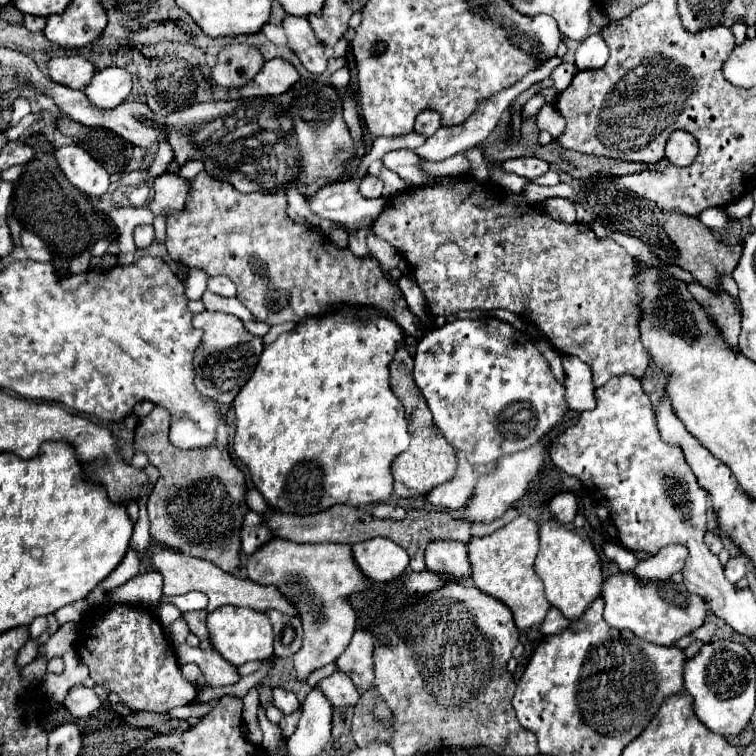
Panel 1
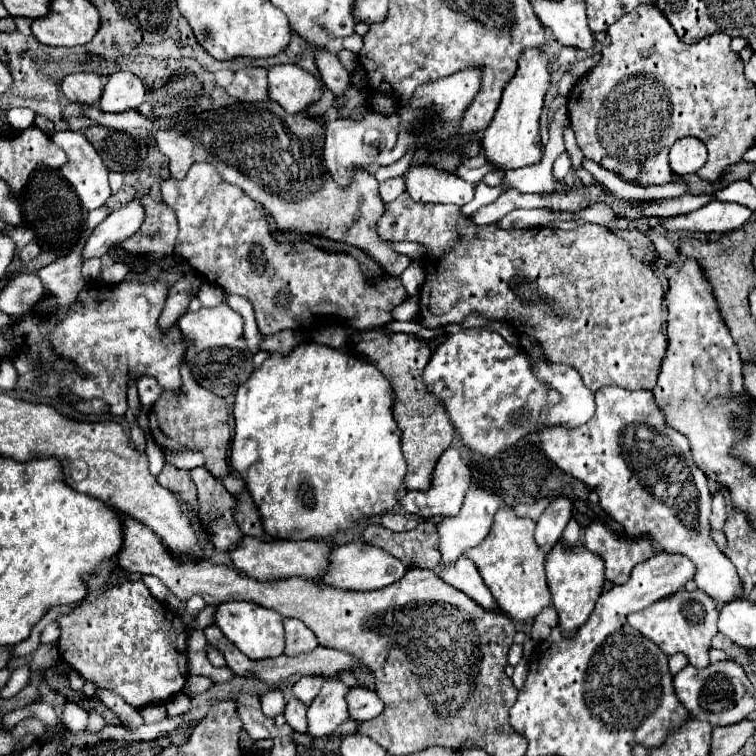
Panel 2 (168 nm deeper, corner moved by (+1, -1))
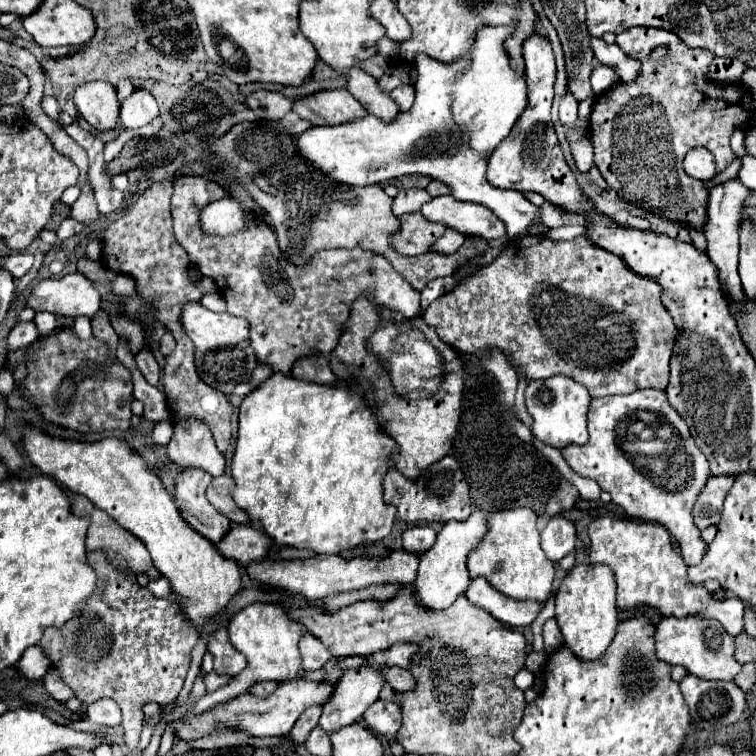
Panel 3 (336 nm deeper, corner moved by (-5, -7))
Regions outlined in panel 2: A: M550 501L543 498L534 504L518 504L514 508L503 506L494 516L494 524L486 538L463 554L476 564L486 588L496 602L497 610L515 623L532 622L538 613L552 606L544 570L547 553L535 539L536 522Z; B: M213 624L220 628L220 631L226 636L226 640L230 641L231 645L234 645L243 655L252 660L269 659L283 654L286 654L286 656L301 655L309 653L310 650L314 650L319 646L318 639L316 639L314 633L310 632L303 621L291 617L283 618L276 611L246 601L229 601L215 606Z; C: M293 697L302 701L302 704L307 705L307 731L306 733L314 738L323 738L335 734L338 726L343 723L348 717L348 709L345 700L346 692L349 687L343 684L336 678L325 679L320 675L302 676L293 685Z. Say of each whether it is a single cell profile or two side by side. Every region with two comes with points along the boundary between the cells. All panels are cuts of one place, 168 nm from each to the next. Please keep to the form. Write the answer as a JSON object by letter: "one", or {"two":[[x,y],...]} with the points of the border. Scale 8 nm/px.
{"A":{"two":[[513,508],[513,511],[518,516],[529,517],[536,521]]},"B":{"two":[[283,618],[284,636],[283,653]]},"C":{"two":[[325,679],[317,693],[308,706]]}}

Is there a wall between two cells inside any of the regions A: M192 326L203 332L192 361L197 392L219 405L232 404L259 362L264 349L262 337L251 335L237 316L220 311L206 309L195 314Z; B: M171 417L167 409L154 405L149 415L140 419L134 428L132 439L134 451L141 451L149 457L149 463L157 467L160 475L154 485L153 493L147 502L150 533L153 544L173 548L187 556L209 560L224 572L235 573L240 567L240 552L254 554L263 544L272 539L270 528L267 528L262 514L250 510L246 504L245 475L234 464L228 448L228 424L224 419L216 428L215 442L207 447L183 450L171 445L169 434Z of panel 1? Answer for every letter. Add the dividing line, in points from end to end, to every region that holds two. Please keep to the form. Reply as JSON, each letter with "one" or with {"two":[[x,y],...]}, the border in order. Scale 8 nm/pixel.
{"A":"one","B":{"two":[[249,509],[241,520],[240,551]]}}

